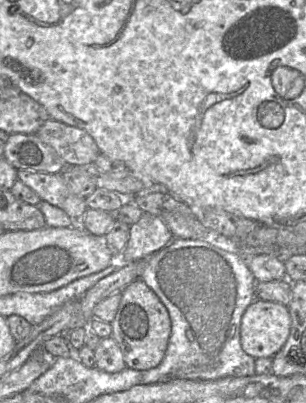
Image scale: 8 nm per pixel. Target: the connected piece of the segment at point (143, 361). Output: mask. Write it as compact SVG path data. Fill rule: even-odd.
M136 279L121 291L121 300L110 325L111 337L120 347L126 367L149 370L160 364L171 334L171 320L165 305L143 280Z

